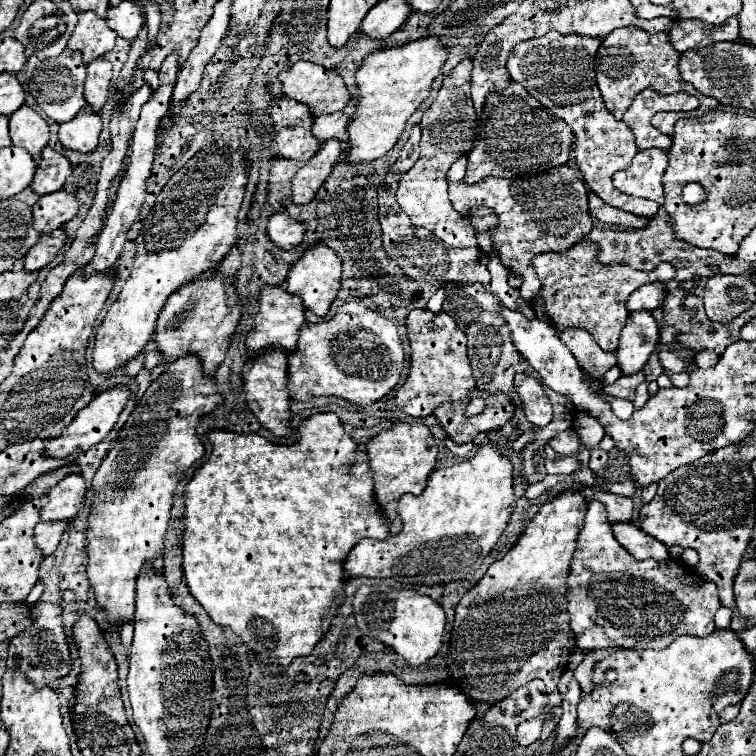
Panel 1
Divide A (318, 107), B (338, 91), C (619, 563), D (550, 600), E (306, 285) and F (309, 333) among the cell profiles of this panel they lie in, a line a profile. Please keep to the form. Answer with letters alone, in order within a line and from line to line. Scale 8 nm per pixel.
A B
C
D
E
F

